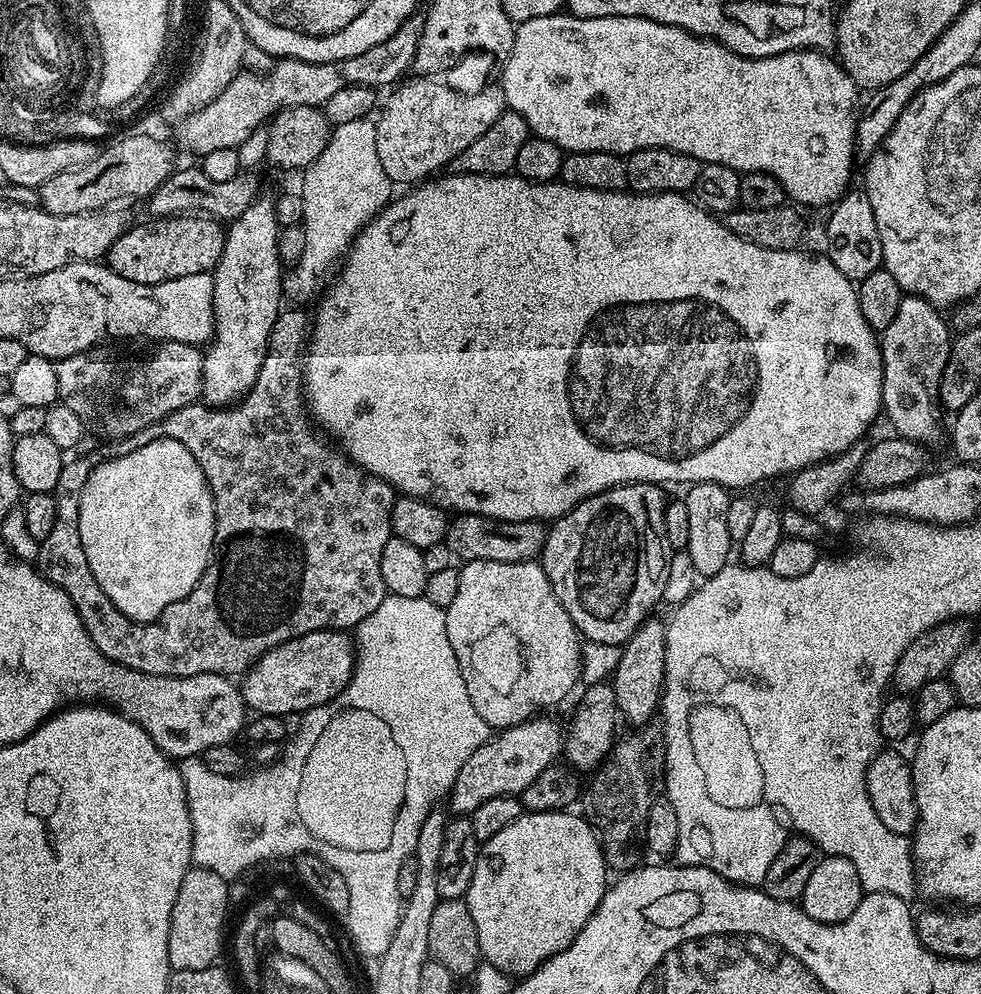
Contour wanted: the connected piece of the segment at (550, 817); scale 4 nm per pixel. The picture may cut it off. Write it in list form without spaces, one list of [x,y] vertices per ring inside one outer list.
[[[572,810],[525,811],[524,815],[510,822],[510,826],[494,834],[494,838],[481,843],[466,903],[470,918],[474,918],[474,930],[478,930],[481,957],[510,977],[529,976],[551,956],[566,950],[566,946],[578,938],[578,930],[586,926],[590,914],[594,914],[610,887],[610,869],[604,863],[596,832],[583,815],[576,813],[575,816],[574,813]]]

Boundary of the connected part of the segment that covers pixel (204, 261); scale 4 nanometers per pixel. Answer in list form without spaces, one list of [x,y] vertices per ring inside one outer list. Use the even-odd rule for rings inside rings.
[[[203,214],[148,218],[145,224],[133,223],[106,253],[106,263],[114,274],[139,284],[157,284],[186,274],[211,273],[222,258],[226,232],[221,221]]]

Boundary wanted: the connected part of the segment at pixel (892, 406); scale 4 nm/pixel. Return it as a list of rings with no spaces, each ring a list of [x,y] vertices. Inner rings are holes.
[[[904,294],[898,314],[879,337],[884,363],[882,378],[882,412],[893,424],[895,435],[913,440],[915,444],[931,446],[940,436],[940,379],[948,361],[953,337],[948,336],[950,324],[941,309],[921,296]]]

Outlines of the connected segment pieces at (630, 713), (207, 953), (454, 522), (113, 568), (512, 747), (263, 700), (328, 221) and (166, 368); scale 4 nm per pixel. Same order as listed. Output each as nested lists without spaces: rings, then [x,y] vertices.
[[[649,618],[621,647],[616,671],[610,683],[616,695],[616,711],[632,723],[643,726],[657,715],[664,690],[664,659],[666,658],[666,624]]]
[[[189,868],[178,898],[172,903],[170,934],[168,935],[168,966],[172,970],[202,970],[211,968],[220,956],[224,944],[224,923],[228,920],[228,884],[225,877],[214,870]]]
[[[469,512],[453,515],[448,522],[448,532],[444,543],[450,546],[457,561],[489,560],[490,562],[518,562],[536,560],[544,551],[546,528],[539,520],[526,522],[506,522],[489,516],[479,516]]]
[[[155,437],[145,441],[141,447],[131,451],[130,454],[119,456],[116,459],[104,460],[98,467],[92,469],[87,476],[79,498],[79,534],[82,537],[83,553],[86,554],[86,562],[90,565],[90,570],[102,587],[103,593],[110,598],[114,606],[126,614],[128,618],[136,623],[148,623],[160,616],[166,606],[172,605],[176,601],[184,600],[190,590],[197,585],[198,578],[202,576],[206,566],[211,560],[212,550],[215,547],[215,500],[209,484],[206,482],[202,468],[195,461],[190,450],[186,449],[182,443],[176,439],[168,437]]]
[[[533,718],[523,724],[515,724],[513,728],[497,731],[470,758],[466,758],[466,766],[458,770],[458,778],[454,778],[450,801],[453,813],[470,814],[487,802],[489,798],[499,796],[519,796],[542,774],[542,770],[553,767],[561,759],[565,733],[552,720]]]
[[[347,631],[311,632],[271,648],[243,673],[244,703],[262,716],[288,718],[291,712],[303,714],[334,699],[348,685],[353,667],[354,644]]]
[[[372,118],[335,125],[326,150],[318,154],[310,167],[303,169],[302,176],[304,181],[298,185],[298,191],[302,198],[306,250],[295,261],[293,268],[296,269],[282,280],[283,299],[287,303],[289,300],[292,306],[304,306],[300,304],[310,303],[321,293],[324,275],[333,271],[337,261],[351,248],[356,235],[394,196],[392,180],[386,170],[382,170],[382,161],[378,158],[376,120]]]
[[[166,340],[153,348],[149,356],[107,356],[89,350],[55,361],[60,400],[109,441],[147,433],[159,420],[197,403],[204,391],[204,352],[197,345]]]

